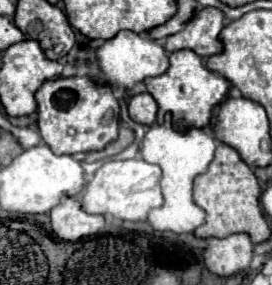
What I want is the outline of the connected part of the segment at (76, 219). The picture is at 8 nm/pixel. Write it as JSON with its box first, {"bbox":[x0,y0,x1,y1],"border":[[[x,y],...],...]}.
{"bbox":[50,196,104,242],"border":[[[64,196],[58,206],[50,212],[52,218],[52,230],[60,240],[76,242],[84,236],[98,234],[104,226],[104,216],[88,214],[82,210],[80,202],[76,198]]]}

